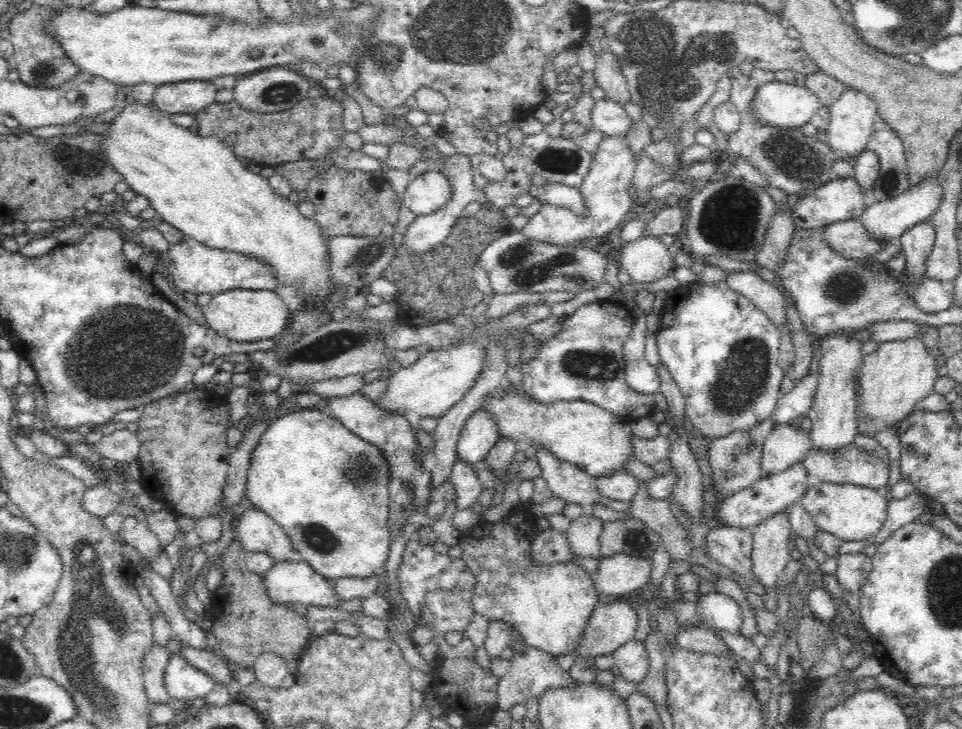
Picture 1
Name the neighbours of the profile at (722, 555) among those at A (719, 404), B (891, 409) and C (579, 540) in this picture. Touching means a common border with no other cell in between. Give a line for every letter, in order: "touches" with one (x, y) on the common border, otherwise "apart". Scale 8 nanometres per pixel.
A: apart
B: apart
C: apart

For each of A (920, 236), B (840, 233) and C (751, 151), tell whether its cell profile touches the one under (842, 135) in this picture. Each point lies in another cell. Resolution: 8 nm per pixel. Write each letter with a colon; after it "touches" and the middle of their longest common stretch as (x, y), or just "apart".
A: apart
B: apart
C: touches (833, 149)

